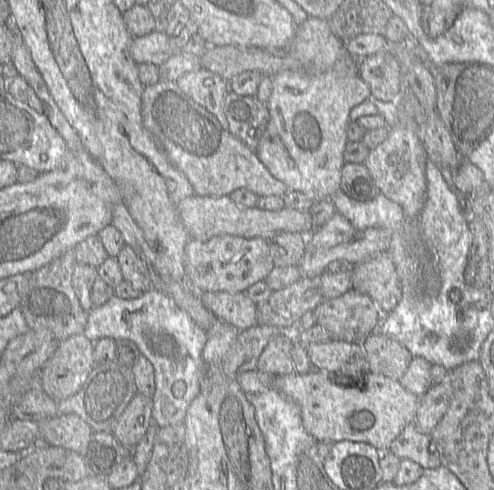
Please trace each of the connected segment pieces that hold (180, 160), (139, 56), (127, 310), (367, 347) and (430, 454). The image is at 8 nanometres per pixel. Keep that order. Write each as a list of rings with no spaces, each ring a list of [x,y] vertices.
[[[160,80],[157,84],[145,86],[141,114],[145,129],[168,160],[184,173],[195,195],[229,196],[242,188],[258,197],[284,196],[289,191],[282,181],[269,172],[255,151],[229,130],[223,129],[213,114],[184,94],[175,82]]]
[[[153,31],[150,34],[134,38],[131,55],[136,64],[152,63],[160,66],[174,51],[165,32]]]
[[[150,289],[134,299],[114,295],[105,304],[88,312],[83,335],[92,342],[101,338],[133,341],[154,368],[153,424],[158,428],[184,424],[187,409],[200,393],[206,373],[202,352],[207,333],[168,295],[156,289]]]
[[[380,332],[369,335],[362,345],[369,371],[397,381],[407,372],[414,357],[401,343]]]
[[[414,422],[408,423],[390,444],[389,451],[402,459],[410,459],[424,470],[441,466],[431,443],[431,436],[421,433]]]

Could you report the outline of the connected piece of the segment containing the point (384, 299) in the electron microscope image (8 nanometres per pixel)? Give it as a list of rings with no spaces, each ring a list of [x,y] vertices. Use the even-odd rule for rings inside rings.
[[[383,252],[352,269],[352,289],[368,295],[384,315],[388,315],[402,298],[402,289],[394,262]]]

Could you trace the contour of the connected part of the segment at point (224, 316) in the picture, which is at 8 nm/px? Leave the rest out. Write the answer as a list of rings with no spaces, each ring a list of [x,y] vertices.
[[[222,291],[200,293],[202,304],[218,319],[238,331],[257,324],[257,304],[245,292],[228,293]]]

